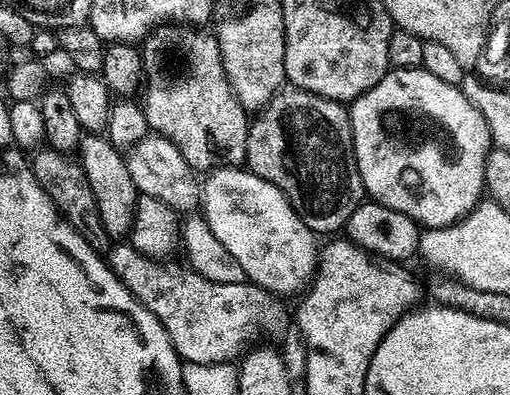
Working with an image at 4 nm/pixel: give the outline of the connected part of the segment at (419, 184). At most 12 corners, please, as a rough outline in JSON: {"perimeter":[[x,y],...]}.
{"perimeter":[[396,67],[349,104],[362,189],[423,228],[478,206],[490,130]]}

